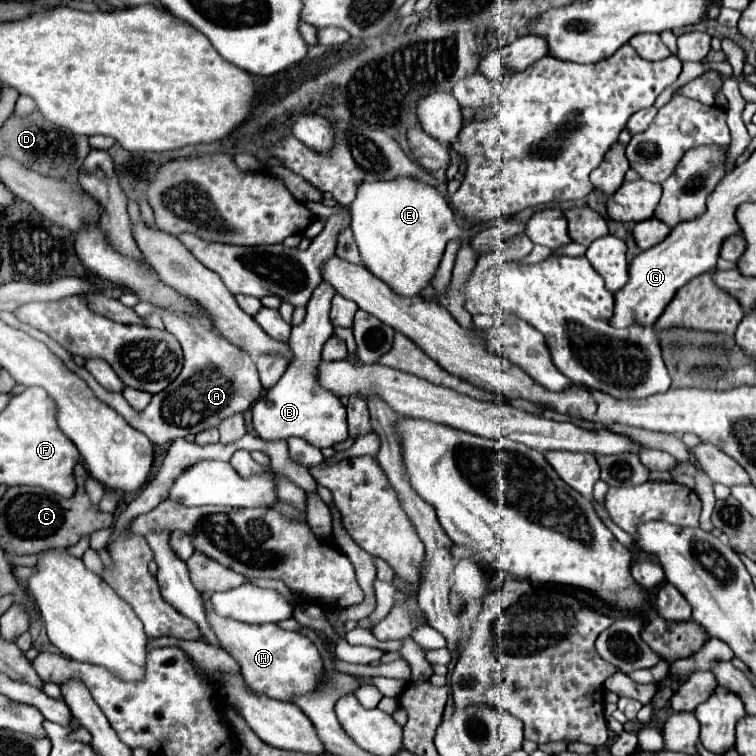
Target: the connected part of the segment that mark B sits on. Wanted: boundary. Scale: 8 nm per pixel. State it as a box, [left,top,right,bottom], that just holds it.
[252,281,348,449]

